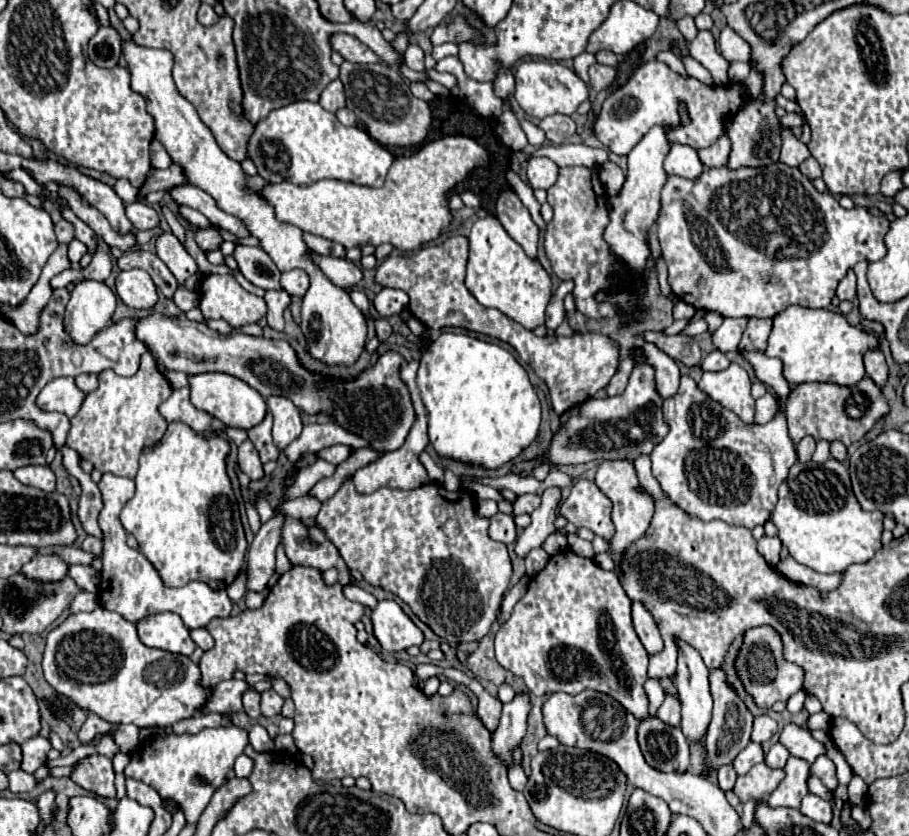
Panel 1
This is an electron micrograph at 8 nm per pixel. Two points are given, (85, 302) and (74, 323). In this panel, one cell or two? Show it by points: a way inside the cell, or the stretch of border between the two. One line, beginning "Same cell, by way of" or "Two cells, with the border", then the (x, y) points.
Same cell, by way of (80, 317)

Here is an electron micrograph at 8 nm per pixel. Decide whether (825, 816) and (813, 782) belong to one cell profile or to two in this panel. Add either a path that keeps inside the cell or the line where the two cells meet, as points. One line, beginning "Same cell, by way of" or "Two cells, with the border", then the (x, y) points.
Two cells, with the border (809, 793), (816, 794), (817, 796), (820, 796), (823, 800), (828, 800), (829, 802), (831, 802)

